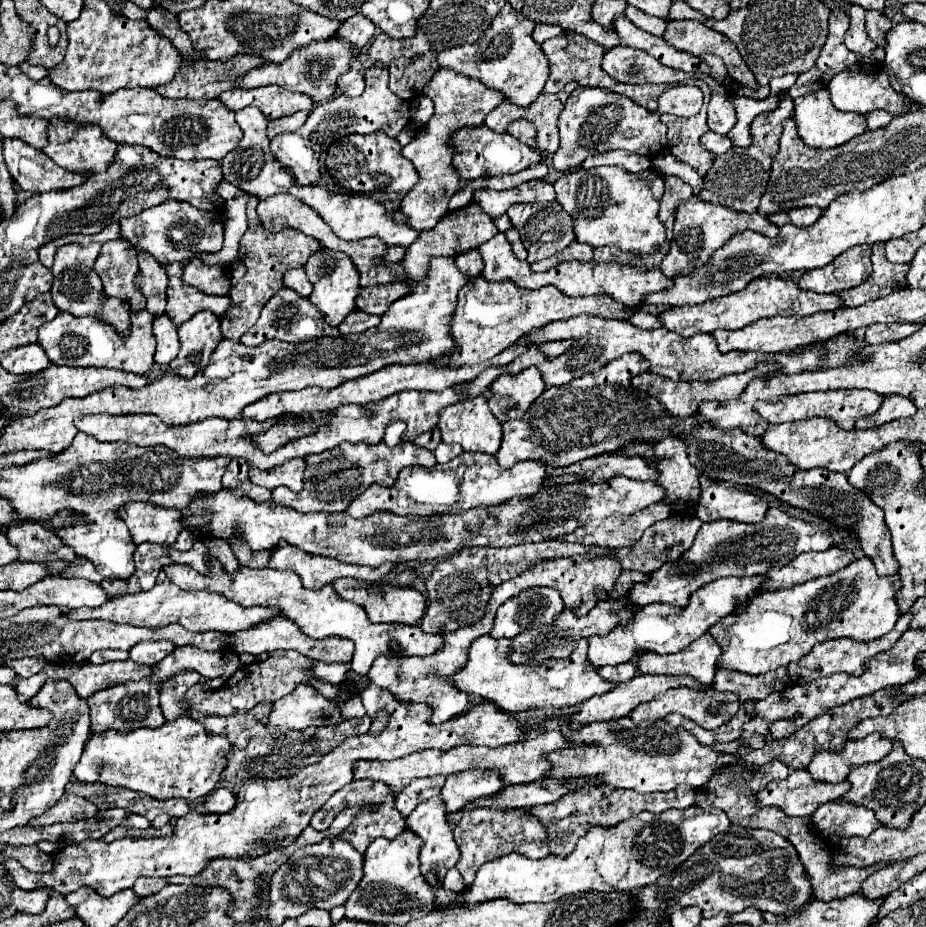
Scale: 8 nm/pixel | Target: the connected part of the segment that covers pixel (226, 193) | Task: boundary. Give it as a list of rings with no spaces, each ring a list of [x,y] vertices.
[[[222,180],[222,182],[218,184],[218,194],[220,194],[224,200],[232,200],[232,198],[236,198],[236,196],[240,194],[240,190],[238,190],[234,184]]]

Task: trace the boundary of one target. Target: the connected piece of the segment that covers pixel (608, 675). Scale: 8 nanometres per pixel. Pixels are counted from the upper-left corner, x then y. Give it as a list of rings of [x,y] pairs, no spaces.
[[[632,662],[628,664],[618,664],[616,668],[612,666],[604,666],[598,670],[598,674],[608,680],[608,682],[624,682],[624,680],[632,680],[636,676],[636,666]]]

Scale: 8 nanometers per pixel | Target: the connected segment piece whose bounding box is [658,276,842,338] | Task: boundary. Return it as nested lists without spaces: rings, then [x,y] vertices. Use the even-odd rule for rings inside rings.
[[[762,276],[752,280],[742,292],[734,292],[722,298],[716,298],[712,302],[704,302],[698,306],[680,306],[680,308],[670,308],[662,312],[658,318],[662,320],[664,328],[690,338],[698,332],[714,332],[716,328],[726,328],[726,330],[740,330],[760,318],[772,318],[772,316],[810,316],[822,310],[836,310],[840,308],[842,302],[834,294],[818,294],[818,292],[806,292],[796,286],[796,282],[776,278],[776,276]]]

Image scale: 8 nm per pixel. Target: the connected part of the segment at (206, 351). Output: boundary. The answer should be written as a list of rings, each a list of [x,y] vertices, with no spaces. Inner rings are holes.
[[[202,310],[178,328],[180,352],[172,360],[170,370],[178,376],[192,378],[200,368],[204,368],[222,340],[220,318],[210,310]]]

